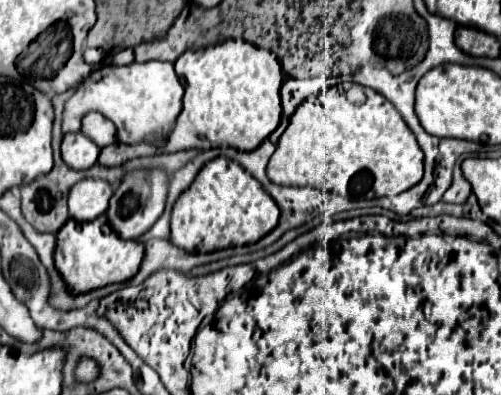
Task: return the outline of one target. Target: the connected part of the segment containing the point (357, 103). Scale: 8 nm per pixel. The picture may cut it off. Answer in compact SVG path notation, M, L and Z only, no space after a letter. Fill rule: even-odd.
M343 82L297 106L273 152L267 176L283 186L313 186L351 200L397 196L423 178L423 152L399 110L373 88Z

